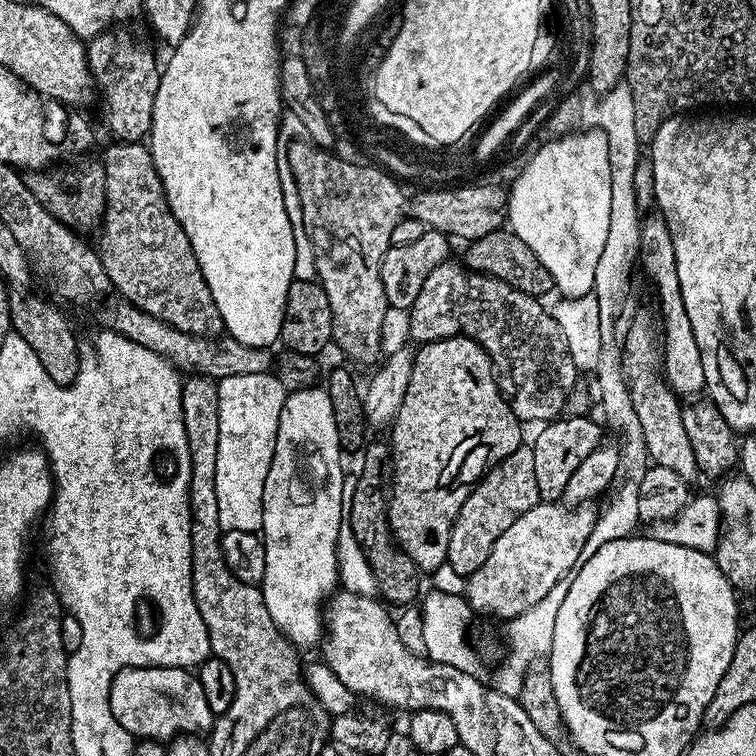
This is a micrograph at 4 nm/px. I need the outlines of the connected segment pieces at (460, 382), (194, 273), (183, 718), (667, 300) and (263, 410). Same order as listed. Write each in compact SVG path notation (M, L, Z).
M451 336L435 340L429 344L419 345L415 349L412 357L412 373L410 374L410 386L406 386L406 398L402 398L402 406L398 406L398 414L390 425L390 443L392 445L392 494L388 497L388 521L392 537L395 538L396 544L416 563L421 573L428 574L435 568L444 568L448 558L448 547L450 546L450 530L462 510L462 502L471 494L472 489L479 484L484 473L488 471L491 465L497 464L502 458L514 454L518 446L522 443L520 436L522 422L510 410L507 400L500 393L500 386L492 366L492 360L484 353L482 346L474 342L469 336Z
M112 142L104 156L102 155L102 163L106 200L104 218L98 228L98 251L111 287L134 306L146 310L146 314L154 314L154 318L178 330L186 330L186 334L211 337L221 335L224 332L224 323L218 314L214 294L210 294L210 286L206 286L206 278L198 266L198 258L194 254L194 246L190 246L186 230L182 230L178 218L174 218L170 210L147 143Z
M126 666L112 680L110 686L110 714L114 714L116 724L122 726L122 730L132 738L147 738L157 742L168 742L181 734L204 734L211 729L214 717L210 705L206 703L206 693L202 691L202 682L195 671L187 668L173 668L171 666Z
M653 214L649 220L643 221L640 229L640 246L639 263L642 266L644 264L645 274L652 279L652 284L656 287L656 300L660 303L663 375L678 397L695 397L705 391L702 354L698 350L698 342L694 339L694 329L690 327L686 306L682 303L682 286L678 282L678 262L674 254L674 246L670 242L670 230L663 216Z
M272 372L262 374L234 374L218 383L218 462L216 463L216 493L220 527L227 530L241 528L256 532L262 526L260 489L268 477L268 462L276 453L278 418L285 398L282 382Z

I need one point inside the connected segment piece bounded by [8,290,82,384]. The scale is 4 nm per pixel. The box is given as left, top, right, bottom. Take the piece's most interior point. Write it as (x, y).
(46, 330)

